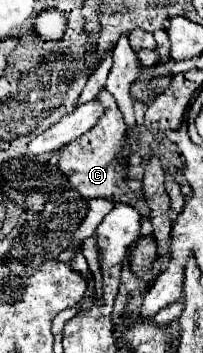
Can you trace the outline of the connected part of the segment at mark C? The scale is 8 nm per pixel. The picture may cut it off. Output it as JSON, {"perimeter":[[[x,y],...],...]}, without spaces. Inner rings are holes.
{"perimeter":[[[106,89],[98,95],[98,101],[106,107],[106,115],[88,133],[84,133],[76,141],[62,147],[58,167],[68,177],[72,187],[82,193],[82,197],[86,197],[86,199],[102,197],[102,199],[112,199],[114,203],[128,203],[128,205],[136,207],[136,211],[142,215],[142,219],[148,219],[150,209],[148,209],[144,191],[142,189],[132,191],[128,187],[126,165],[120,165],[120,159],[118,159],[120,149],[124,145],[124,139],[128,135],[128,127],[122,119],[122,113],[118,111],[118,105],[116,105],[114,97]]]}

